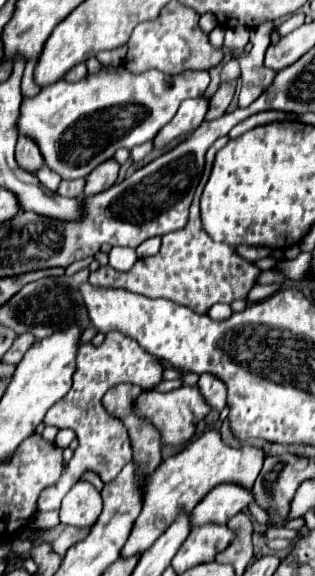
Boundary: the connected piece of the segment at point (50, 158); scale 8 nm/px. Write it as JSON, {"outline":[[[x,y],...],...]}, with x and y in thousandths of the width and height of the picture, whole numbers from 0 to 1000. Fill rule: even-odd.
{"outline":[[[333,116],[308,130],[276,130],[270,137],[244,144],[219,144],[206,137],[137,151],[111,168],[79,168],[67,182],[67,200],[54,207],[60,234],[79,234],[105,241],[130,269],[143,276],[143,286],[187,300],[200,311],[251,311],[276,307],[314,283],[340,280],[365,269],[384,255],[429,255],[460,245],[479,245],[517,217],[537,214],[537,207],[568,189],[568,179],[587,172],[619,172],[651,161],[663,148],[663,127],[657,123],[581,123],[568,130],[517,130],[511,123],[460,123],[448,130],[410,127],[390,116]]]}

